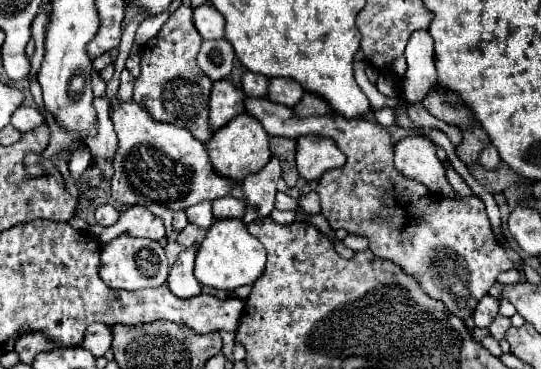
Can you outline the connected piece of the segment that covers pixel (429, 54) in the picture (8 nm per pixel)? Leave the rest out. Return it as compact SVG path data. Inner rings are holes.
M415 30L405 48L407 72L401 78L405 104L415 104L437 84L437 72L433 64L433 38L427 30Z

